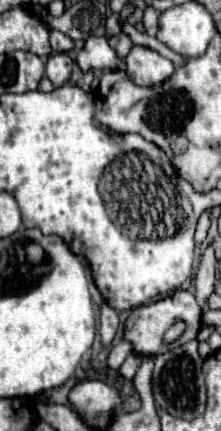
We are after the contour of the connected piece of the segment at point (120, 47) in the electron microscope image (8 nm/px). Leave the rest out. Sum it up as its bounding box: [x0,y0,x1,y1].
[109,32,133,58]

